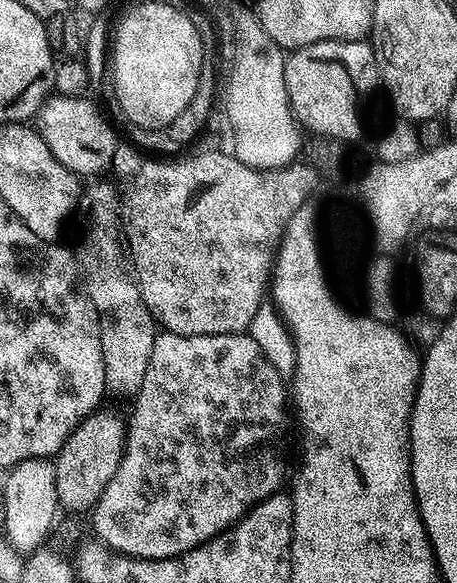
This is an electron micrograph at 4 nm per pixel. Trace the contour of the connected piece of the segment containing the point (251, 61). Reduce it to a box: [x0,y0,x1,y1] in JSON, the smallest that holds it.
[230,46,304,170]

